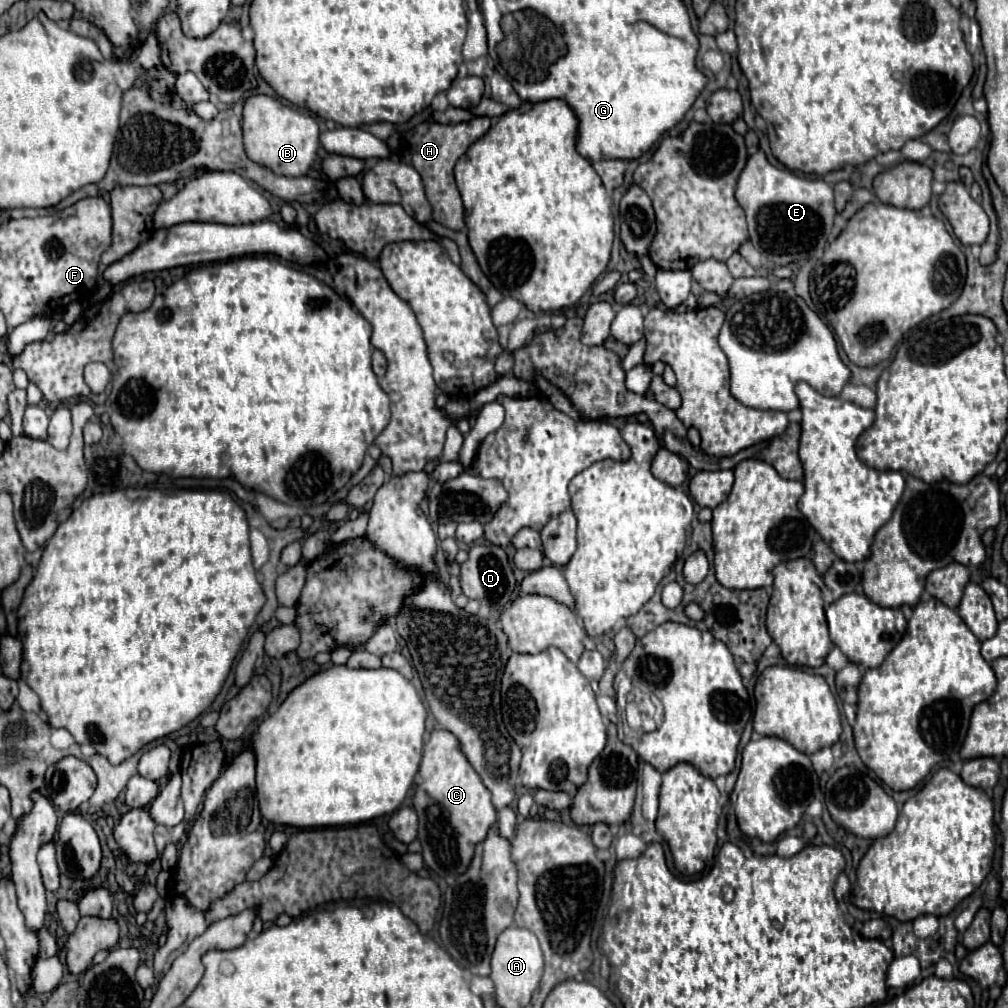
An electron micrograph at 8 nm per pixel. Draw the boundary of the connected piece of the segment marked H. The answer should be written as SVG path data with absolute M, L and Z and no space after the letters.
M473 117L471 121L457 123L457 125L443 125L443 123L421 123L413 129L413 135L407 137L407 145L403 149L401 159L417 169L417 173L423 179L427 199L433 209L433 221L441 223L443 227L461 231L465 229L465 215L463 215L463 203L459 197L459 189L455 185L453 167L455 161L467 151L467 147L485 135L485 131L491 127L489 117Z

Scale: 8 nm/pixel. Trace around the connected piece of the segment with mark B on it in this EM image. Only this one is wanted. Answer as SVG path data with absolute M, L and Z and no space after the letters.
M251 95L243 105L243 145L247 157L277 175L301 177L309 171L319 149L319 125L311 115L285 107L269 95Z

